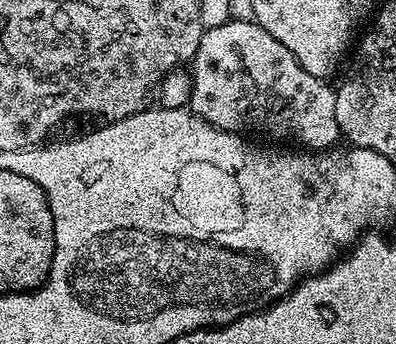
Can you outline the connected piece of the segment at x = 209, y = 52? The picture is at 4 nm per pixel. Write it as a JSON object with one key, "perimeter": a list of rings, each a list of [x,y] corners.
{"perimeter":[[[229,18],[228,23],[217,27],[209,26],[196,50],[196,56],[190,60],[192,77],[192,102],[190,109],[210,125],[220,127],[223,131],[232,131],[235,135],[269,135],[272,139],[293,139],[301,143],[301,148],[312,153],[319,153],[337,146],[342,136],[338,125],[338,113],[334,113],[336,93],[333,84],[327,79],[314,77],[306,73],[302,65],[278,41],[270,37],[266,29],[252,19]]]}

